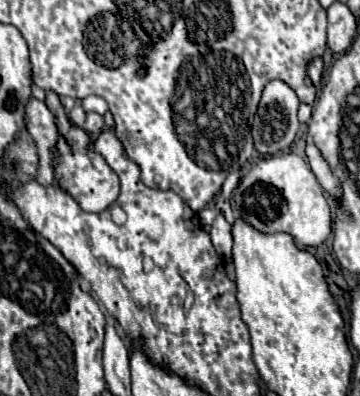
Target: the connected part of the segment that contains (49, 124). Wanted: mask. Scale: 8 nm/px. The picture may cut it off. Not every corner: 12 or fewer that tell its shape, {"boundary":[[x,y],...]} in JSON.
{"boundary":[[26,104],[26,128],[38,144],[36,182],[48,186],[56,127],[52,111]]}

